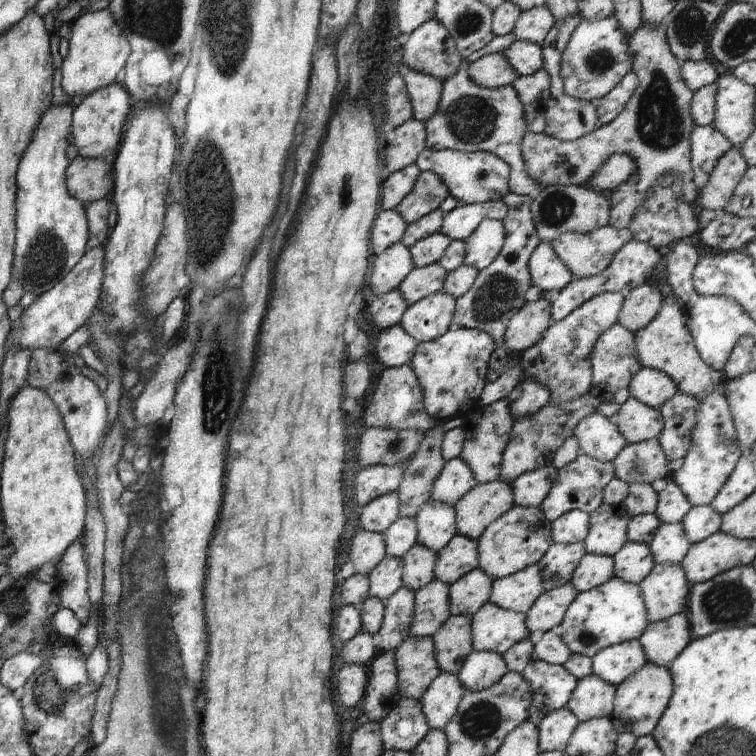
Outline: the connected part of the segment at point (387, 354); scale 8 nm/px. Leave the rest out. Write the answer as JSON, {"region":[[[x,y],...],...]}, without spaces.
{"region":[[[402,326],[381,330],[376,342],[376,356],[385,367],[409,365],[419,343]]]}

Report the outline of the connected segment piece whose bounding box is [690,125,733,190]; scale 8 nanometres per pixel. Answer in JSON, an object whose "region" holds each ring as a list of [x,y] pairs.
{"region":[[[712,125],[695,126],[690,136],[693,184],[698,190],[708,185],[717,161],[733,146]]]}

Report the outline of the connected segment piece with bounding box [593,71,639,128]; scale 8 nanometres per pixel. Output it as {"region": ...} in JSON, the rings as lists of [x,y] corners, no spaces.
{"region":[[[632,71],[626,74],[619,86],[616,86],[616,89],[611,91],[604,99],[593,102],[598,112],[598,128],[608,125],[614,118],[618,117],[618,114],[624,111],[638,84],[639,81]]]}

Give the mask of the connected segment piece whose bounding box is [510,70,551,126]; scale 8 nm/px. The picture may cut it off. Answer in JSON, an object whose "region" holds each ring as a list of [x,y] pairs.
{"region":[[[541,70],[532,75],[519,77],[511,88],[518,94],[523,105],[525,120],[528,124],[545,111],[549,102],[551,79]]]}

